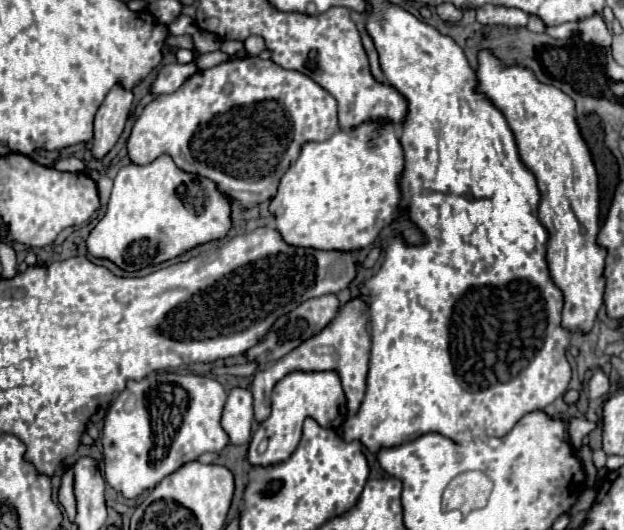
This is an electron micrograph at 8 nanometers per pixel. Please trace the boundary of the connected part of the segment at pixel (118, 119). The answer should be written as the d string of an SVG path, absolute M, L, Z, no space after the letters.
M115 84L107 98L103 100L97 116L95 116L95 140L93 140L93 156L103 158L119 140L129 112L133 108L133 92L125 90L121 84Z

